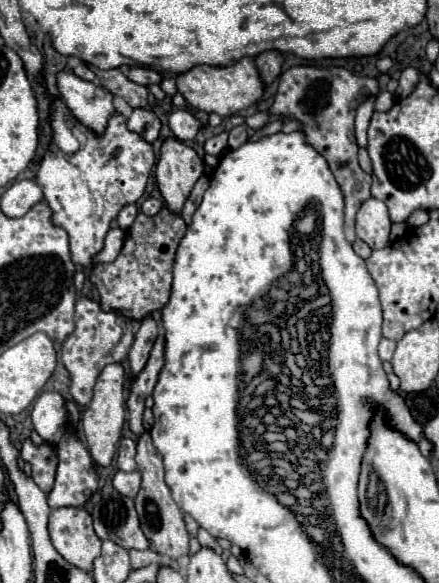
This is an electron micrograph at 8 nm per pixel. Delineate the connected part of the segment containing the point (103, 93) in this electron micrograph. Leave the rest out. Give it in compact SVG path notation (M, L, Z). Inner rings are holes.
M68 72L58 74L58 90L76 120L90 128L96 136L102 136L108 120L116 114L112 104L114 96L106 88L94 86L92 82L86 82Z

